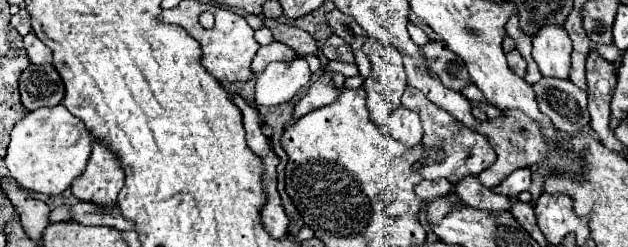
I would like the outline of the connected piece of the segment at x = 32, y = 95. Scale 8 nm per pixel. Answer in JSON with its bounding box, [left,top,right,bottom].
[20,64,64,110]

